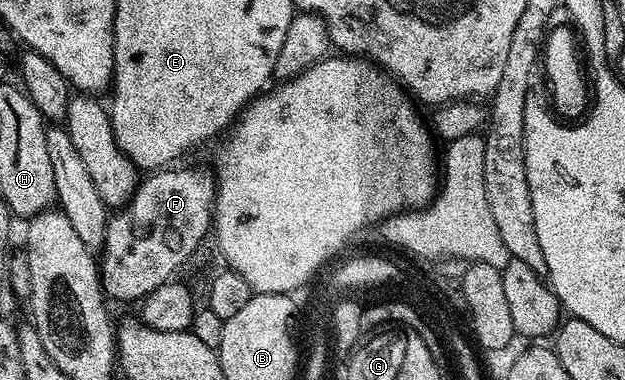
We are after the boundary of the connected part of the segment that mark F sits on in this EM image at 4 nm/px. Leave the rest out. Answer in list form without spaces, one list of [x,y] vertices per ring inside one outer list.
[[[168,166],[162,170],[155,170],[150,173],[151,176],[142,181],[139,187],[135,189],[135,193],[131,196],[131,201],[124,204],[122,208],[118,209],[108,219],[107,233],[103,239],[103,247],[101,249],[101,259],[98,261],[99,265],[99,279],[103,286],[103,291],[112,301],[115,300],[135,300],[135,302],[142,301],[143,298],[150,294],[151,291],[156,290],[159,286],[170,281],[175,271],[182,269],[186,265],[190,255],[193,254],[197,248],[208,239],[209,233],[213,228],[213,213],[215,210],[215,174],[214,171],[203,168],[175,168],[179,166]]]

